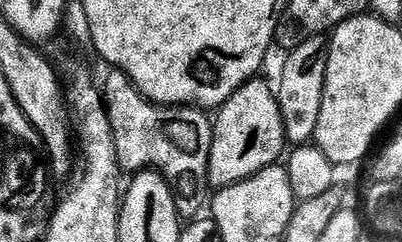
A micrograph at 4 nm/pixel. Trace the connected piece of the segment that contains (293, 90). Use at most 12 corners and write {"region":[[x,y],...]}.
{"region":[[322,36],[286,57],[277,104],[293,145],[316,136],[329,60]]}

